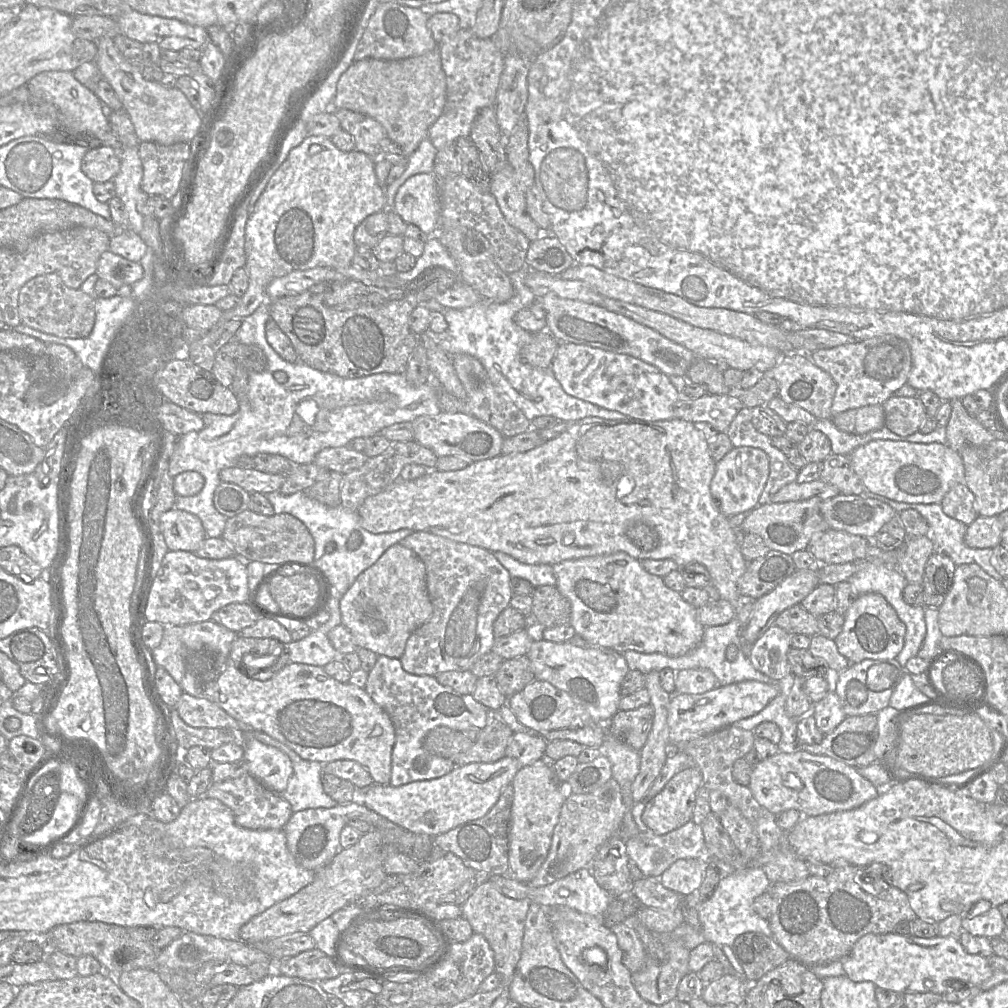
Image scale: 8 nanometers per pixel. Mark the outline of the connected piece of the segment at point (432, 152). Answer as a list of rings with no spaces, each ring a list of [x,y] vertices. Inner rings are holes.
[[[429,139],[423,140],[408,157],[407,168],[401,176],[385,187],[387,210],[393,209],[394,198],[399,187],[411,176],[418,173],[433,173],[434,159],[438,150]]]

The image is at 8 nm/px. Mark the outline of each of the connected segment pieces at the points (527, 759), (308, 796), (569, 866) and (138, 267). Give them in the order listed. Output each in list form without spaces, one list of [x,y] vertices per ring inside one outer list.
[[[514,732],[505,754],[516,758],[521,766],[530,765],[545,757],[547,743],[539,733]]]
[[[242,726],[241,731],[279,749],[291,760],[293,774],[288,780],[287,788],[278,794],[290,803],[293,813],[309,808],[332,808],[338,804],[323,789],[321,776],[324,764],[302,759],[288,746],[264,732]]]
[[[613,777],[590,793],[575,794],[566,791],[548,855],[528,884],[531,887],[545,886],[582,868],[590,868],[599,847],[621,829],[627,810],[620,784]]]
[[[105,251],[98,260],[95,274],[118,289],[141,280],[144,277],[144,269],[140,262],[130,261]]]

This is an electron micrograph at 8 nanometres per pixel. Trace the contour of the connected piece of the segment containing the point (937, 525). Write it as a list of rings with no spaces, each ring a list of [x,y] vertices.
[[[865,489],[862,494],[862,497],[872,498],[880,500],[888,505],[890,505],[897,513],[906,509],[915,509],[917,510],[929,524],[929,530],[926,536],[928,536],[935,545],[935,551],[939,553],[944,553],[948,555],[953,562],[958,566],[961,564],[976,563],[978,564],[985,572],[987,572],[994,579],[1003,581],[1003,576],[991,565],[990,558],[992,556],[993,548],[971,548],[965,543],[965,534],[967,530],[967,525],[956,520],[948,515],[946,515],[941,507],[940,503],[905,503],[898,502],[882,495],[871,492],[868,489]]]

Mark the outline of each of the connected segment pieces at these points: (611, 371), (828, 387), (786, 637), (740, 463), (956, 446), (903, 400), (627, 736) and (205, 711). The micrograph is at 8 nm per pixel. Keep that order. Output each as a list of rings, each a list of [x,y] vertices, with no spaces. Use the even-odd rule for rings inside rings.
[[[560,343],[550,369],[567,394],[601,408],[620,412],[628,418],[646,421],[670,420],[674,418],[673,405],[681,397],[669,376],[655,366],[627,354],[614,353],[583,344]]]
[[[804,352],[784,353],[778,364],[772,368],[772,377],[779,384],[778,396],[785,402],[803,408],[817,419],[832,418],[836,383],[829,373],[812,361],[810,355]]]
[[[775,624],[753,644],[750,661],[755,669],[780,681],[792,674],[788,663],[791,648],[791,635]]]
[[[734,447],[716,464],[716,472],[710,491],[721,512],[728,518],[749,513],[759,504],[761,494],[769,477],[769,457],[755,447]]]
[[[954,399],[954,400],[942,400],[942,401],[950,401],[951,403],[951,415],[949,421],[946,425],[946,438],[947,438],[947,445],[955,451],[961,451],[966,446],[979,446],[984,445],[986,443],[991,442],[992,440],[996,439],[991,432],[985,428],[977,419],[976,417],[972,417],[968,414],[964,406],[962,405],[961,399]]]
[[[891,396],[883,404],[885,427],[899,436],[920,431],[927,419],[927,412],[919,396]]]
[[[650,703],[633,710],[618,710],[606,723],[606,730],[639,751],[647,740],[653,717],[654,710]]]
[[[183,692],[175,709],[181,719],[194,728],[238,729],[240,725],[208,696],[195,697]]]

